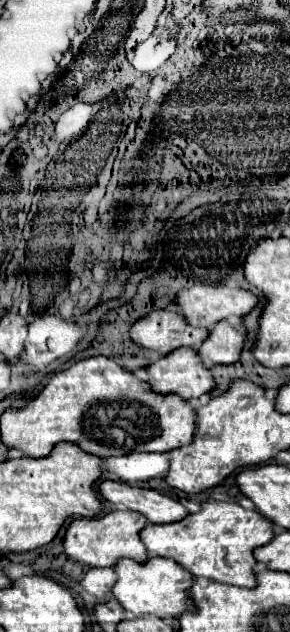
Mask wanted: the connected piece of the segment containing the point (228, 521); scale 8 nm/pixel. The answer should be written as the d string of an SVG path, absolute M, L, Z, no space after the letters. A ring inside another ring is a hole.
M202 501L198 513L188 513L182 521L166 523L166 525L154 525L148 523L140 531L140 539L146 545L146 551L150 557L168 557L174 559L180 567L188 569L194 577L208 577L212 581L228 583L228 585L238 585L238 587L252 587L254 583L254 573L252 567L256 563L252 551L260 545L266 545L274 537L272 523L262 517L254 509L244 509L238 503L228 503L228 501Z

